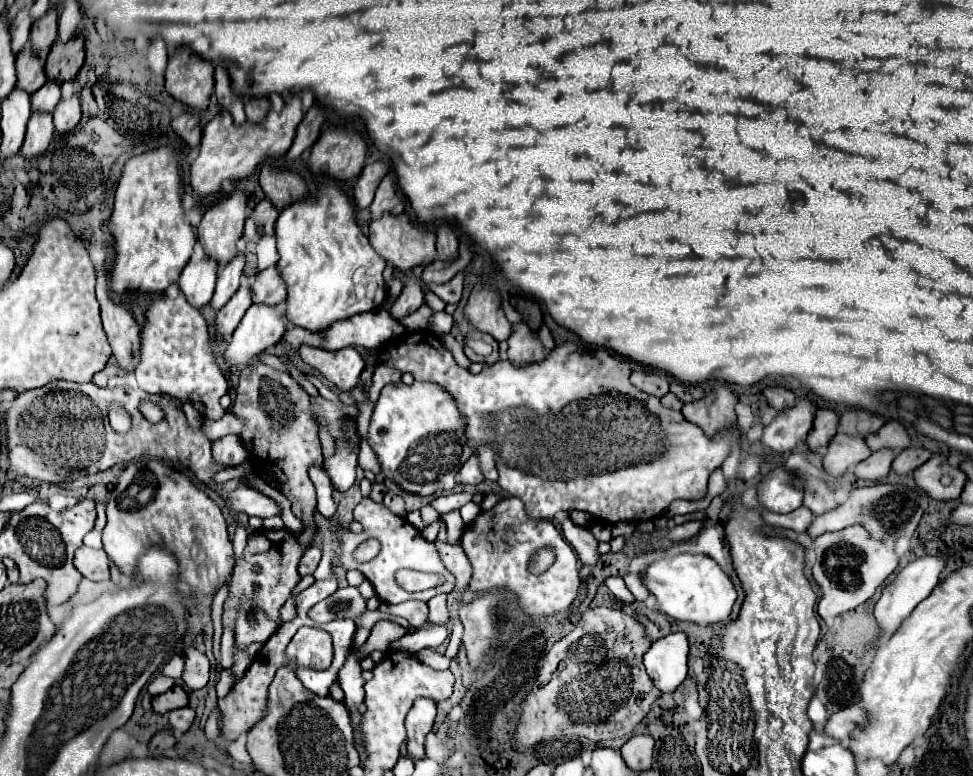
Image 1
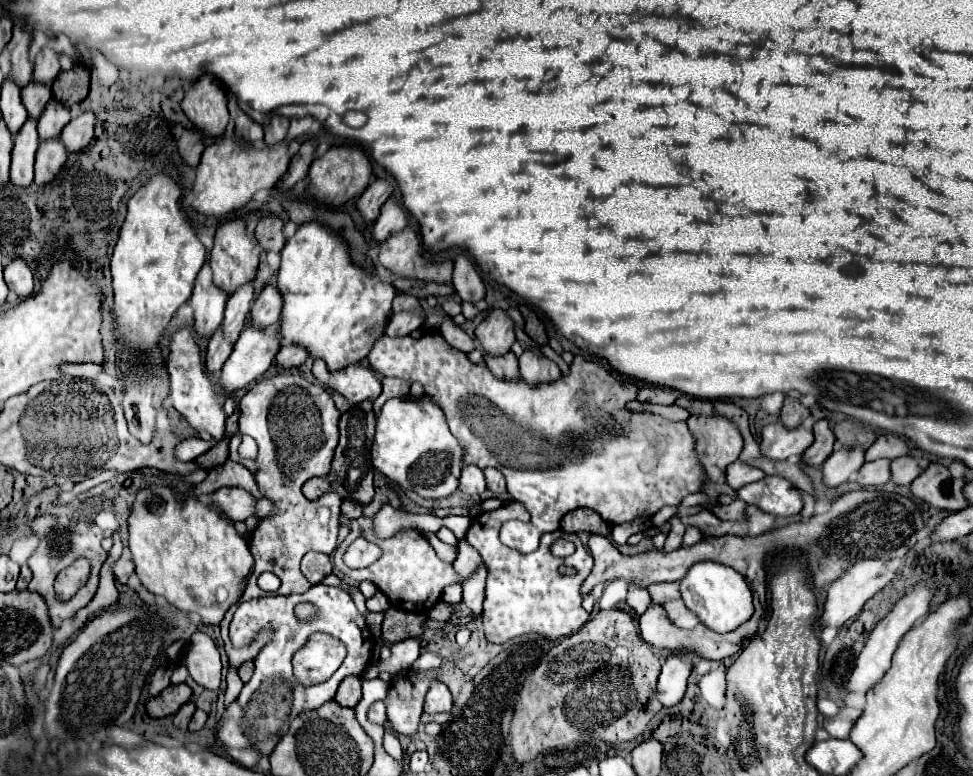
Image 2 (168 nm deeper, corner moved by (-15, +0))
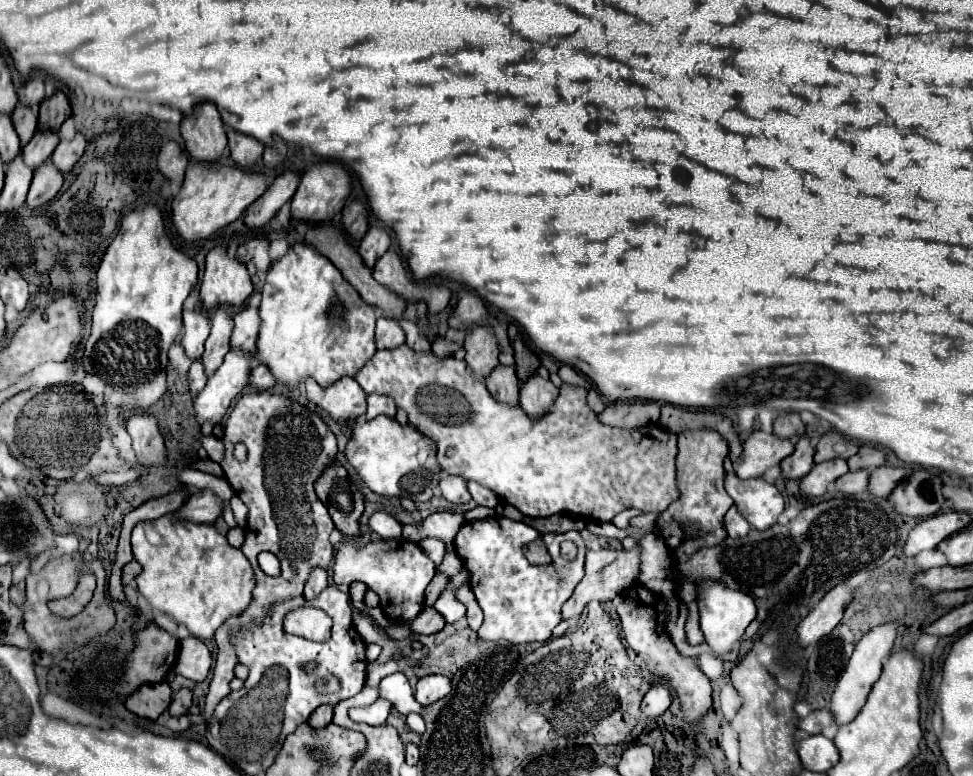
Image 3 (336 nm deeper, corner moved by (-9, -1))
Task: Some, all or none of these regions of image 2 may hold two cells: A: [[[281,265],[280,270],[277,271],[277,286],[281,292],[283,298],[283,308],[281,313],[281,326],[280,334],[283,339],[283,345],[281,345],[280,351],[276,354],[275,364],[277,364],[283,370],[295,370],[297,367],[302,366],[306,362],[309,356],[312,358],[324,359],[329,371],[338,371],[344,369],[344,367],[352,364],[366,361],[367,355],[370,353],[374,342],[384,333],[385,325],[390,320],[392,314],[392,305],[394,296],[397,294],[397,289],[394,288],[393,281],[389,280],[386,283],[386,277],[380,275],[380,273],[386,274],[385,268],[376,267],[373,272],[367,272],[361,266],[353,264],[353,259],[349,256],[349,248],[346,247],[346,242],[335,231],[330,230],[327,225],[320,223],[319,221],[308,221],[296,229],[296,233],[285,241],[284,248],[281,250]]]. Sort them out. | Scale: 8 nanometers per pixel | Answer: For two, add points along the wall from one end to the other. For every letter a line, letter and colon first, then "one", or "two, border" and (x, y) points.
A: two, border (283, 344), (292, 342), (300, 344), (310, 355)

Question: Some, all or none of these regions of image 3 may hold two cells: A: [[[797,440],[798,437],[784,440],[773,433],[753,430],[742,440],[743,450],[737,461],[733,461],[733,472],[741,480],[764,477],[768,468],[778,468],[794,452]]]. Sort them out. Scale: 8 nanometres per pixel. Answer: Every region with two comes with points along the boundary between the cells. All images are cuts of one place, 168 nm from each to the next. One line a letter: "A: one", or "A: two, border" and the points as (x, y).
A: one

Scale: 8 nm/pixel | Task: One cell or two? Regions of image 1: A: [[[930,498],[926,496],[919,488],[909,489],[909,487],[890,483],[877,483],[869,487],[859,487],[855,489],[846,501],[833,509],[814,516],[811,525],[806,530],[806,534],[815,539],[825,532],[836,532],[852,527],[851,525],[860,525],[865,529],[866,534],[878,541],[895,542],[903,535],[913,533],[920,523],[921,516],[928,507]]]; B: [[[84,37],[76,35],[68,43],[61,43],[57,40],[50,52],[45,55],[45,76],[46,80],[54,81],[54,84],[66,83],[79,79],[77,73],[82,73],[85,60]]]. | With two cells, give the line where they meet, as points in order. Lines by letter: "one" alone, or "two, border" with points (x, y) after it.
A: one
B: one

